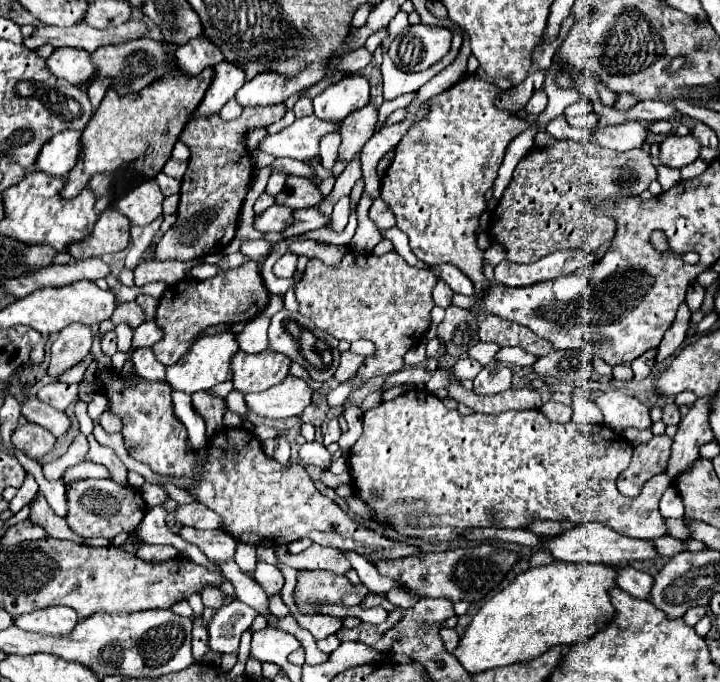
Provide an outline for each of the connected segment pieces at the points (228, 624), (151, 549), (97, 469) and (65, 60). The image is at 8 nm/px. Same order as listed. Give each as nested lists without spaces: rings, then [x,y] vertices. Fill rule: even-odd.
[[[233,600],[219,608],[209,622],[209,648],[223,654],[237,654],[241,634],[251,626],[257,614],[257,610],[241,600]]]
[[[142,545],[136,556],[146,562],[162,562],[176,558],[179,552],[170,545]]]
[[[89,460],[79,462],[73,468],[67,468],[65,474],[63,474],[65,484],[71,482],[71,480],[83,480],[83,478],[109,478],[109,476],[107,476],[107,468],[105,466],[99,466],[99,464],[89,462]]]
[[[55,48],[55,52],[47,58],[47,68],[53,76],[63,78],[69,84],[81,84],[81,80],[89,80],[89,76],[93,76],[89,52],[81,48]]]

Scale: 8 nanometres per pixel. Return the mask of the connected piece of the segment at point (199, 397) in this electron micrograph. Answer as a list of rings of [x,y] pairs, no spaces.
[[[201,390],[193,394],[193,408],[205,418],[207,424],[207,438],[217,432],[217,428],[223,426],[223,414],[227,412],[225,400],[211,394],[209,390]]]

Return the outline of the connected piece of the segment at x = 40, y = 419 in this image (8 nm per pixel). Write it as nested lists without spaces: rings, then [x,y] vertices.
[[[37,396],[35,398],[27,398],[21,406],[21,414],[25,420],[35,422],[47,430],[51,430],[55,436],[61,436],[67,432],[69,428],[69,418],[65,416],[65,412],[59,412],[55,408],[51,408],[49,404],[41,402]]]

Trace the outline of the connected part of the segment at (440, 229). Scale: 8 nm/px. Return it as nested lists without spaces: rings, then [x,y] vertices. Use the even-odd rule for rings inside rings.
[[[467,74],[445,92],[429,98],[427,114],[421,120],[413,122],[407,134],[401,138],[395,150],[393,164],[389,166],[389,170],[381,180],[381,198],[393,210],[397,218],[397,228],[409,236],[413,254],[429,266],[435,266],[439,262],[455,264],[467,276],[471,276],[477,296],[483,292],[487,284],[481,272],[483,252],[475,244],[479,214],[487,206],[485,192],[493,186],[497,178],[497,170],[503,162],[509,140],[525,132],[527,128],[537,128],[537,122],[521,120],[517,114],[509,110],[497,110],[495,98],[499,94],[501,94],[499,86],[491,84],[479,74]]]

